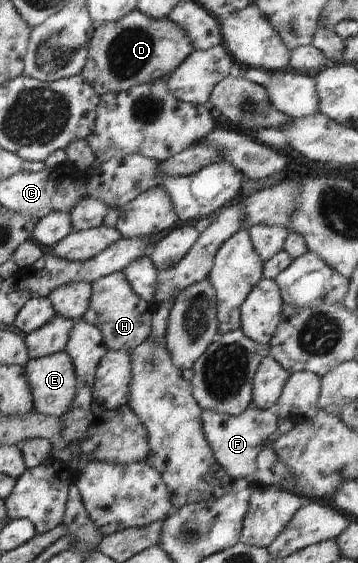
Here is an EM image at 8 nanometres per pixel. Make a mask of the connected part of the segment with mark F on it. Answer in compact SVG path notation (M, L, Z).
M250 405L242 414L237 417L227 417L226 415L212 411L201 412L201 423L207 443L213 450L215 459L220 463L221 468L234 480L248 482L251 486L256 481L256 456L260 454L264 444L272 437L279 435L277 414L275 410L268 409L262 411Z

